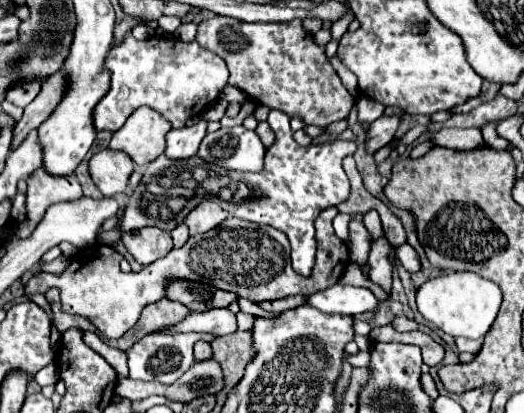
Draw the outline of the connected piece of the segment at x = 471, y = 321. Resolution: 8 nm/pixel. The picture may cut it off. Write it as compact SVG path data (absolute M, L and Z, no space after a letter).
M447 273L421 285L417 291L419 313L453 337L479 339L493 325L501 305L501 289L475 273Z

